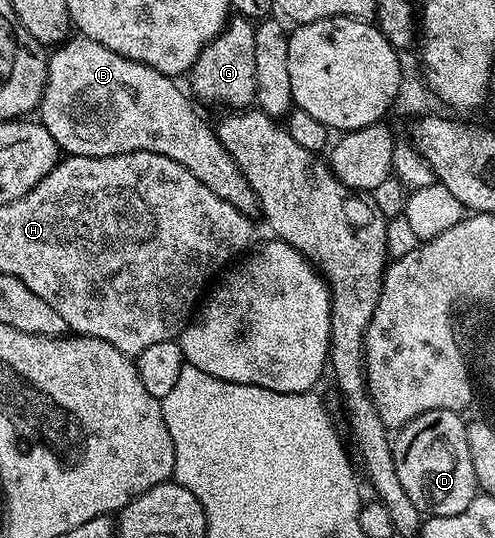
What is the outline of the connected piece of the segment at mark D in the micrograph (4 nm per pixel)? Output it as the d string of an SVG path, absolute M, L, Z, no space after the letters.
M435 410L422 412L414 420L399 427L392 444L394 468L406 496L425 515L454 516L462 512L478 493L474 464L470 464L470 444L466 444L468 427L465 419L455 410Z

